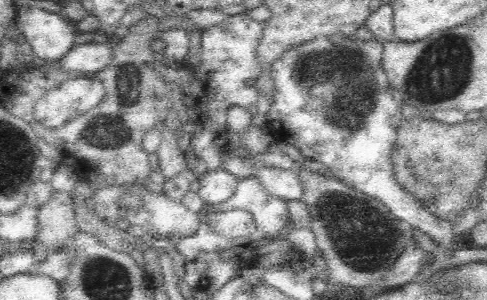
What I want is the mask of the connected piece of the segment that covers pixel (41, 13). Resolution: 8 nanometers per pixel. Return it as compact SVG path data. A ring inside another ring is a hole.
M31 6L17 7L15 25L31 45L33 54L48 62L61 61L75 45L75 24L54 13Z

